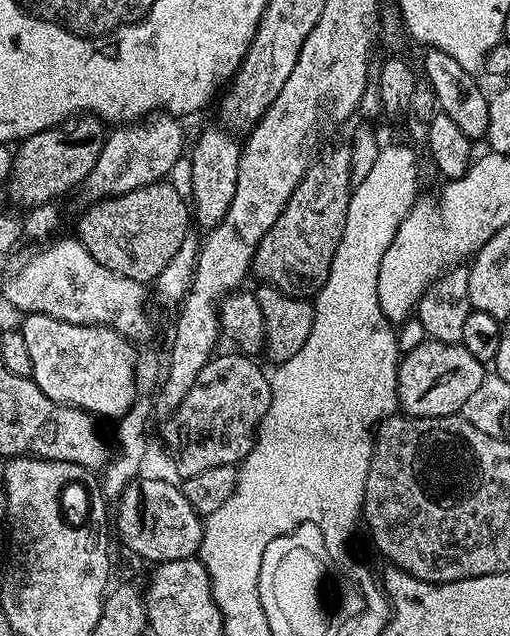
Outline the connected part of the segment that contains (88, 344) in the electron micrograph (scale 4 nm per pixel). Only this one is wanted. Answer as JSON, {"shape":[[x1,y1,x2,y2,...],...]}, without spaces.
{"shape":[[28,314,22,320,31,377,49,400,76,406,100,419,118,420,128,414,137,400,137,357,128,339,107,326,69,324,44,314]]}

